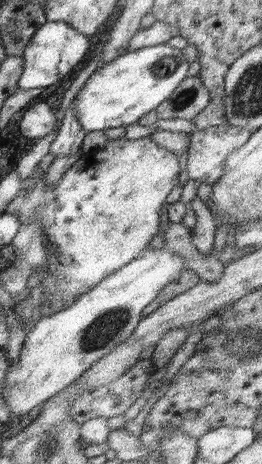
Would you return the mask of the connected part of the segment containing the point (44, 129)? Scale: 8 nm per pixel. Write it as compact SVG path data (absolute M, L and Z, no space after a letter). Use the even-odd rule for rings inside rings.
M44 101L32 103L20 119L19 128L22 135L34 141L46 137L55 128L55 113Z

